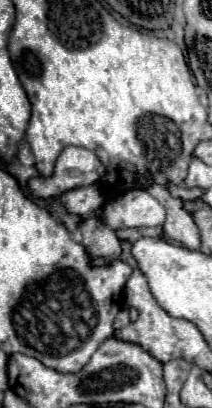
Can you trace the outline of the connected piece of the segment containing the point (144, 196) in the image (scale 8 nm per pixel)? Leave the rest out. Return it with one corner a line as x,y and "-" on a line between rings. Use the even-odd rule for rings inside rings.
142,189
126,191
102,209
102,219
114,231
130,227
156,227
164,223
164,217
166,209
160,201

